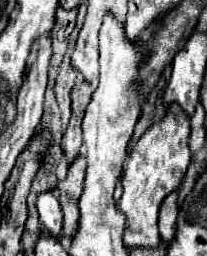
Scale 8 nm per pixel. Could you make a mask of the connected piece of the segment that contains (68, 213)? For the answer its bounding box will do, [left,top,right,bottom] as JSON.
[57,156,87,236]

